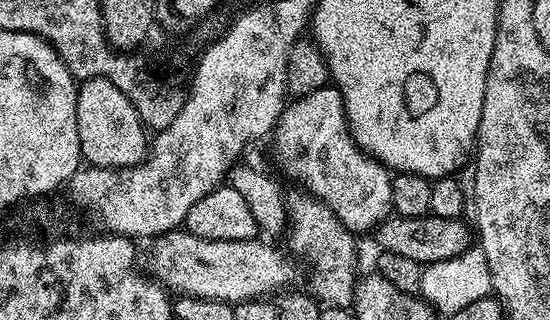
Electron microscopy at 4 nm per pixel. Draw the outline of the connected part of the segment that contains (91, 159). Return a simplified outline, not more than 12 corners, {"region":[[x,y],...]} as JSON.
{"region":[[106,77],[77,88],[82,160],[124,169],[145,160],[149,133]]}

